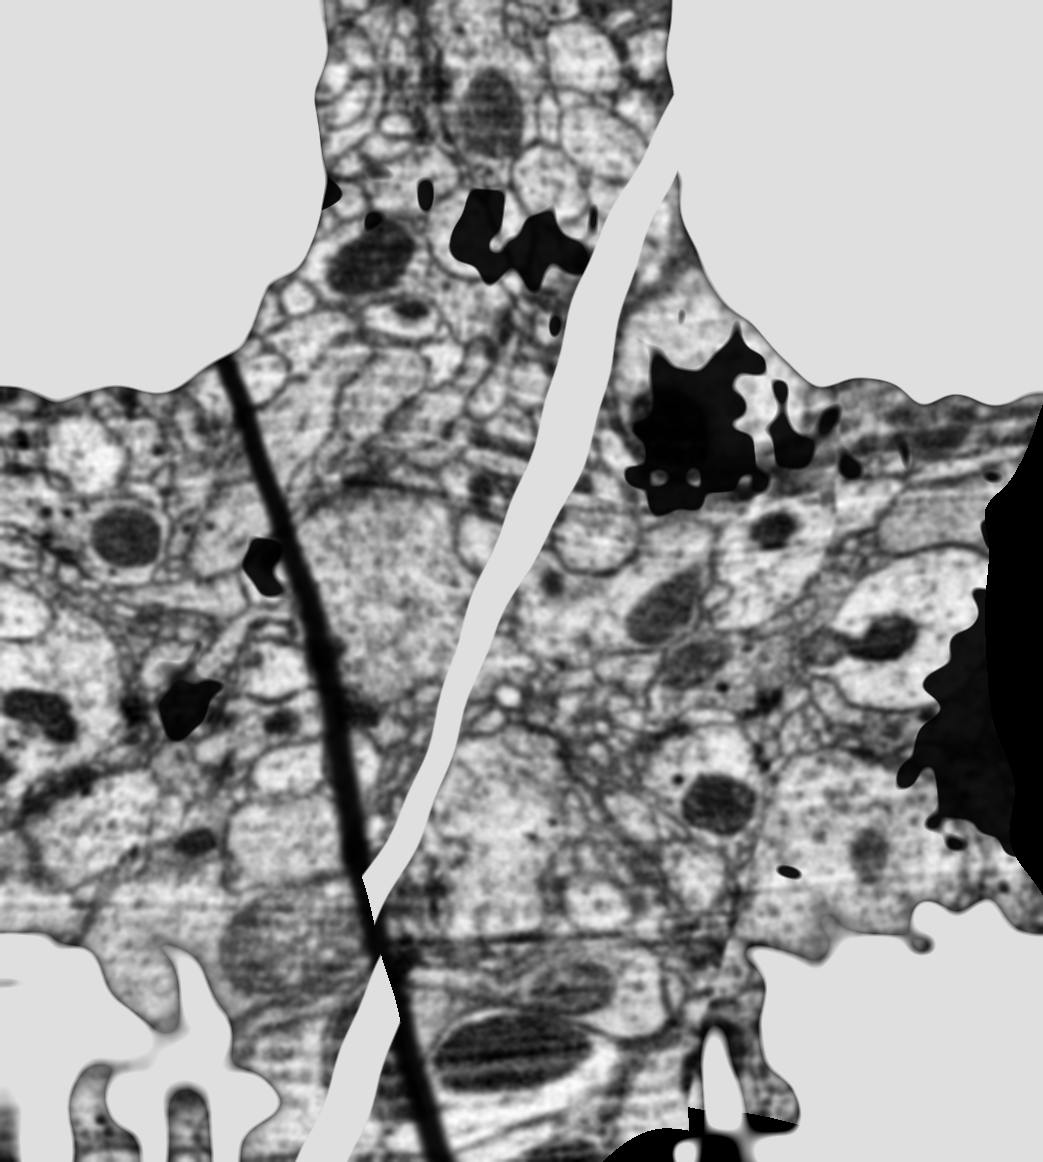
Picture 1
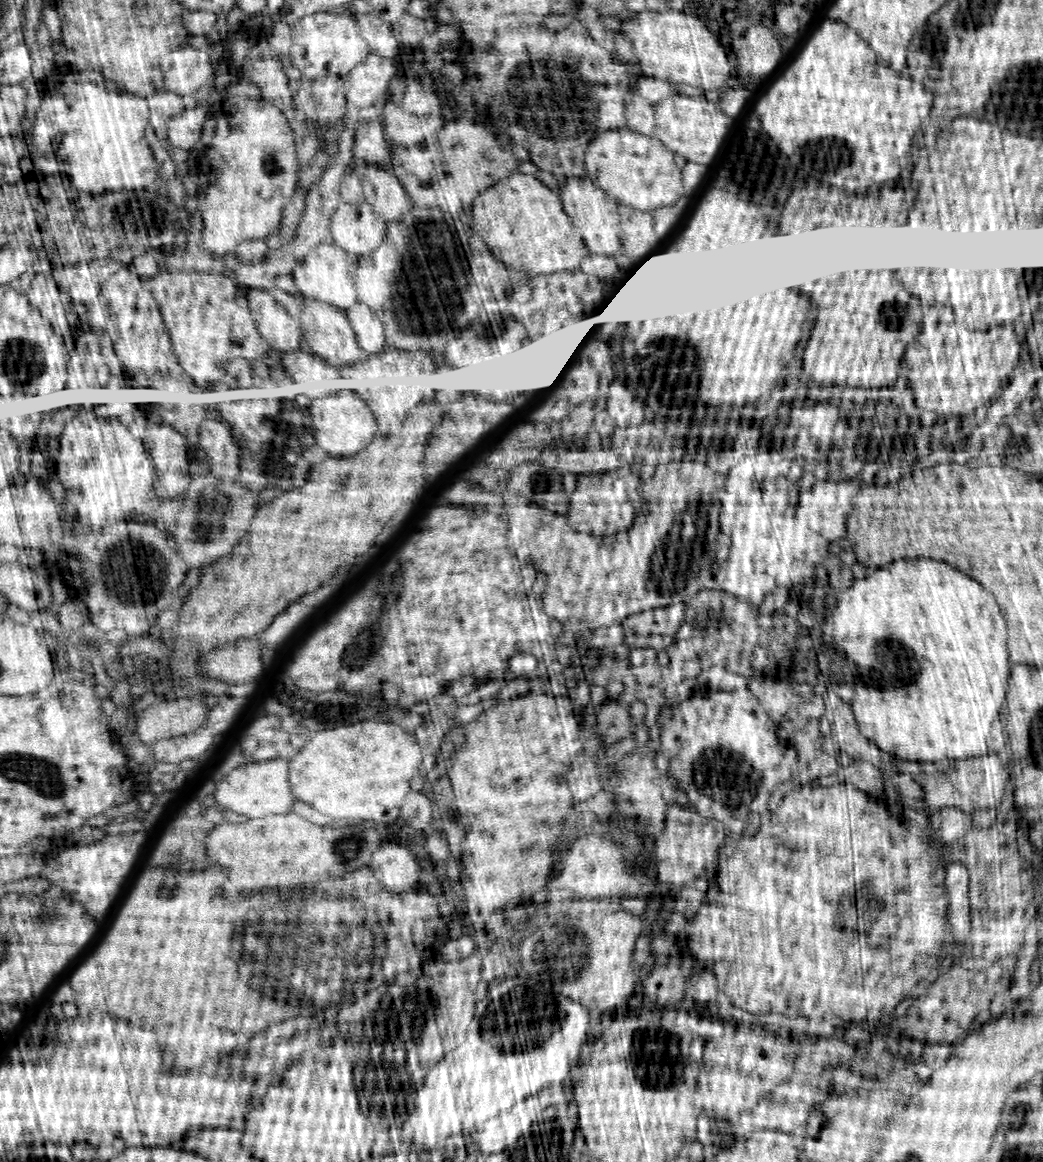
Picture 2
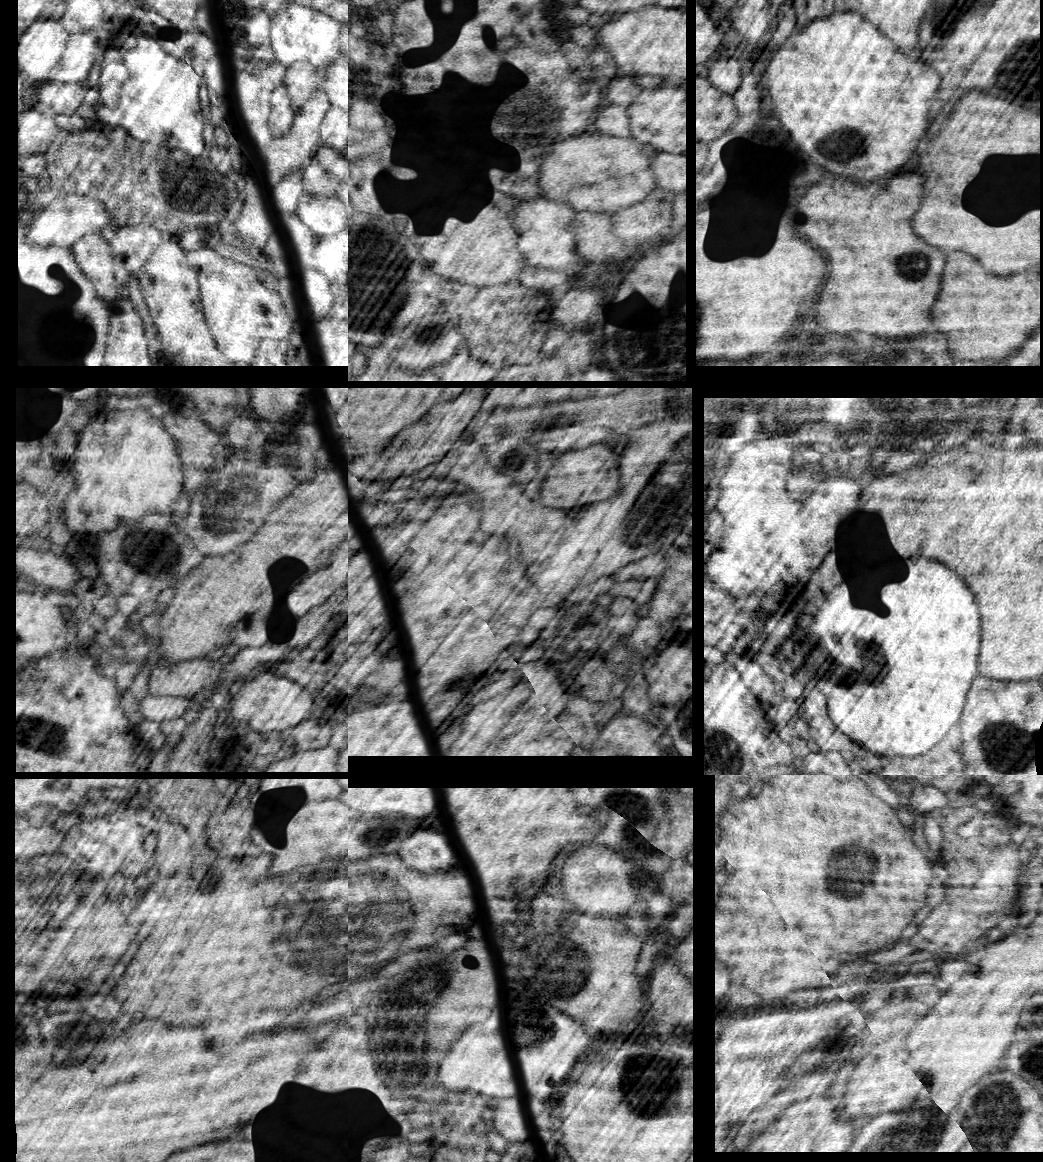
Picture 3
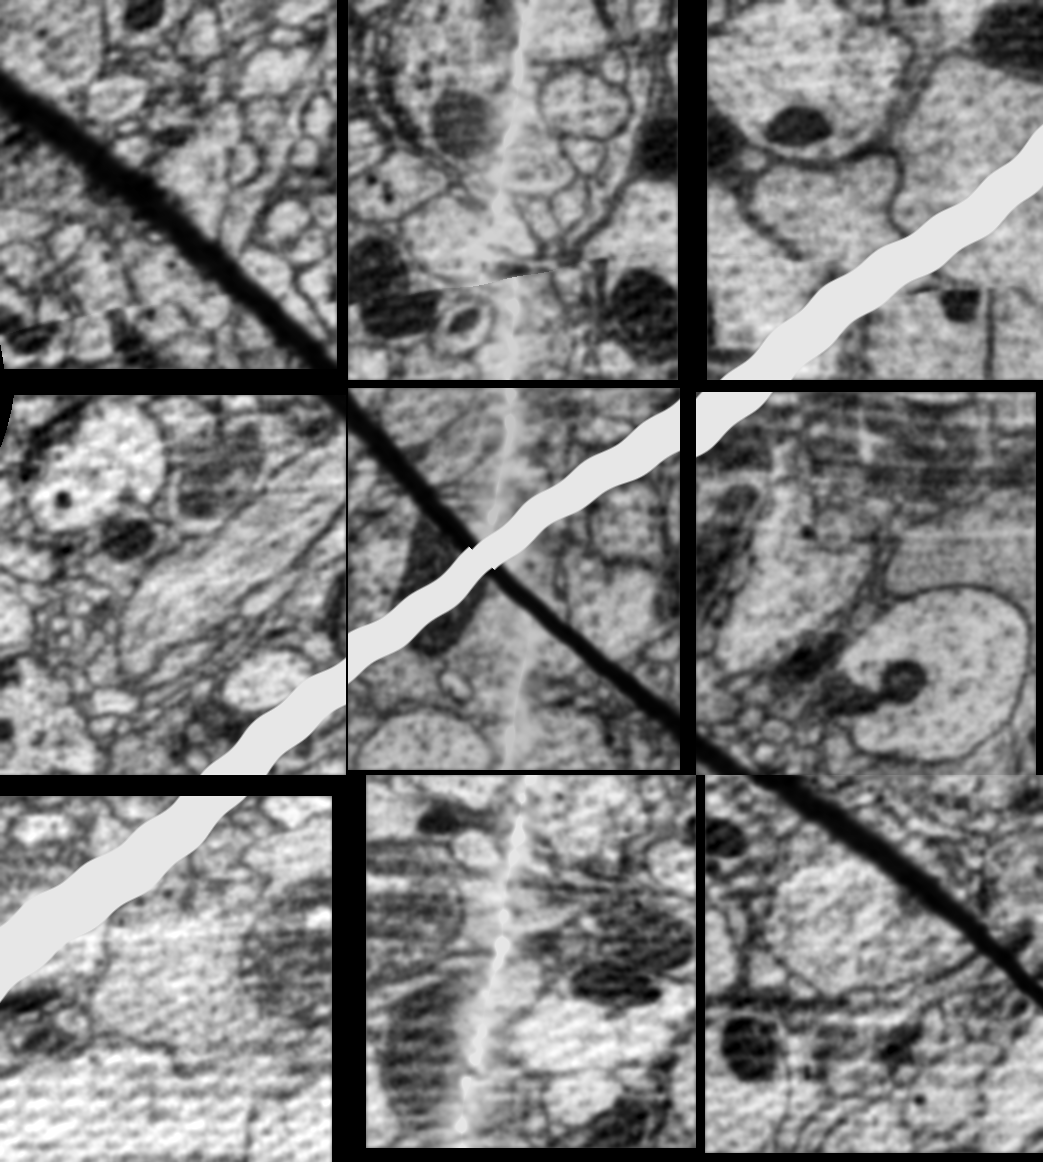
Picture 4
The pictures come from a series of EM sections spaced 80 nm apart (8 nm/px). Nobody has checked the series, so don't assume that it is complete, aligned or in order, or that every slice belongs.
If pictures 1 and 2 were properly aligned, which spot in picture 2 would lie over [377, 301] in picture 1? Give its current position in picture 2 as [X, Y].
[446, 334]

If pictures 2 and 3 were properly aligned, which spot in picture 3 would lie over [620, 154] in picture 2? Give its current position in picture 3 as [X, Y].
[581, 162]

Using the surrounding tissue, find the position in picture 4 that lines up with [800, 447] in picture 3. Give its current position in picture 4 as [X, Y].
[832, 491]

